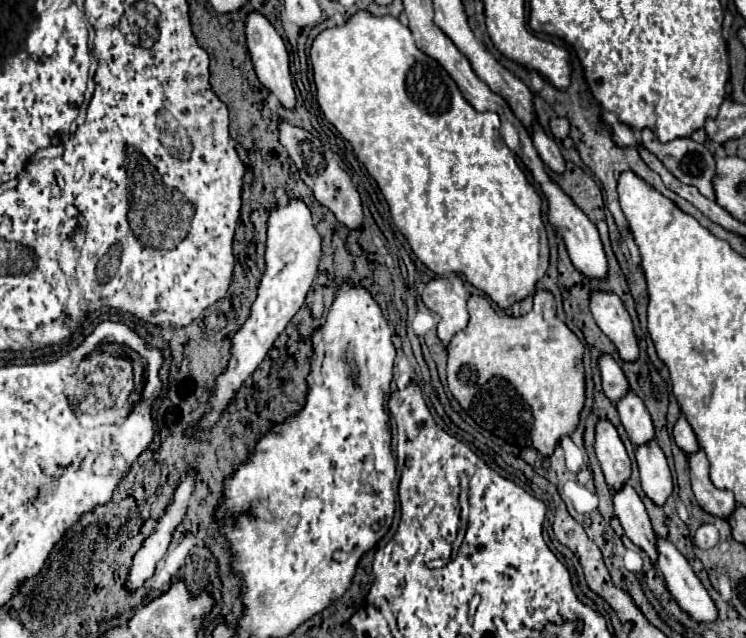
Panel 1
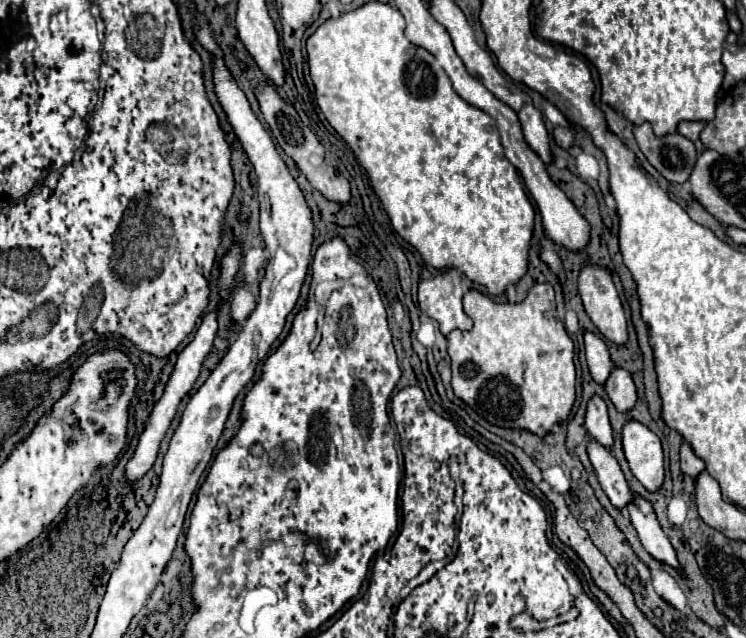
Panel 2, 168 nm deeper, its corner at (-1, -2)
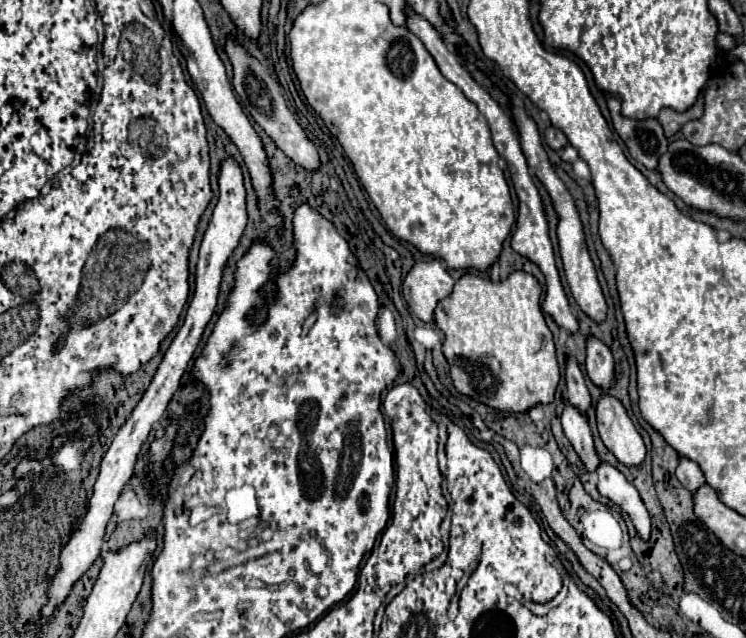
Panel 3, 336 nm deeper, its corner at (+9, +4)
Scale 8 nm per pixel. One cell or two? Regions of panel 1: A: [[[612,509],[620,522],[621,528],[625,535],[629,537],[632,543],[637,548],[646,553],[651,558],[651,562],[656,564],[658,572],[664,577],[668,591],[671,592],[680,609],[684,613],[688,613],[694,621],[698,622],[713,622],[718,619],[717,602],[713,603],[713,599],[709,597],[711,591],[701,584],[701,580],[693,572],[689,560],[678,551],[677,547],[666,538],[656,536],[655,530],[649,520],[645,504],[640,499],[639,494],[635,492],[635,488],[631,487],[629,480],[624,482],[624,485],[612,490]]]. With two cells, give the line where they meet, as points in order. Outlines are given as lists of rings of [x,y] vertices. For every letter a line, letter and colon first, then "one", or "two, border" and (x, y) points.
A: two, border (656, 536), (654, 545), (656, 563)

